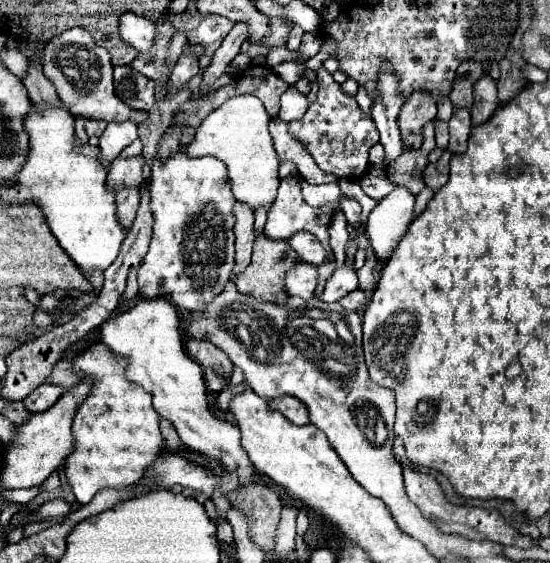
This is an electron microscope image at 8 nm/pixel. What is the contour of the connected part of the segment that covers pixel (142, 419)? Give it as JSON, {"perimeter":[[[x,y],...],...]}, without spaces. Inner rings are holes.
{"perimeter":[[[98,342],[76,354],[72,368],[80,372],[82,378],[88,378],[92,386],[74,416],[74,450],[64,460],[64,474],[76,500],[88,504],[102,488],[130,486],[142,478],[144,466],[160,454],[160,416],[152,408],[150,392],[124,378],[124,362],[116,362],[104,344]]]}

